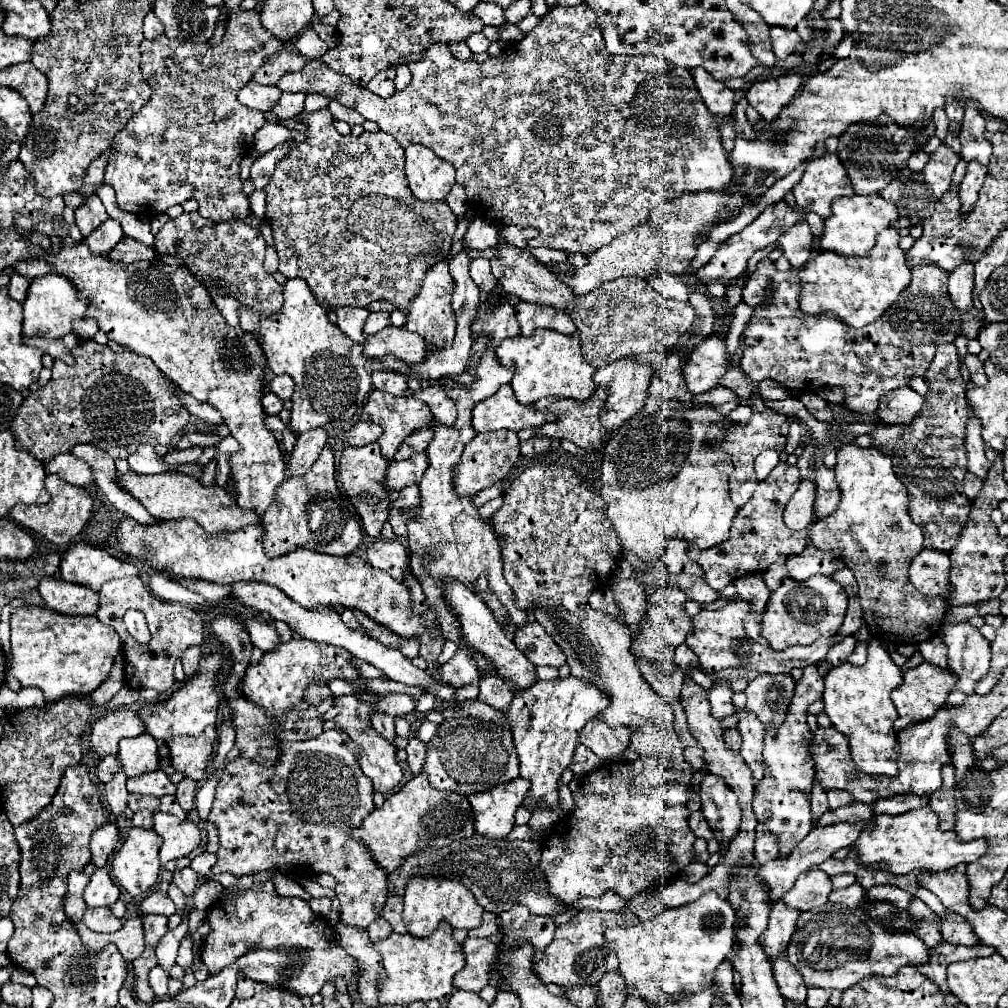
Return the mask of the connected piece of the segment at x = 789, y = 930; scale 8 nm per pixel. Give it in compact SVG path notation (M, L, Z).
M782 901L772 903L770 917L768 917L768 927L758 937L758 943L762 945L762 949L764 949L764 953L770 961L778 959L778 953L786 951L788 941L794 933L794 921L798 919L798 913L800 911L786 907Z

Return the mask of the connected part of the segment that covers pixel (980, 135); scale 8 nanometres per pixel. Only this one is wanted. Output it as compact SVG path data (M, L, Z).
M968 103L964 119L962 119L962 129L960 129L960 157L968 161L978 161L980 165L988 165L990 155L992 155L992 145L984 137L984 125L986 119L976 107L976 103Z

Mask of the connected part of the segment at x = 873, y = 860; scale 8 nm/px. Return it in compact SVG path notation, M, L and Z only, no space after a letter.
M930 807L906 811L902 815L876 815L872 827L864 827L854 843L858 851L858 863L870 871L888 871L894 875L904 875L914 869L926 871L946 871L958 863L978 861L986 853L984 841L958 843L952 831L938 829L938 815Z

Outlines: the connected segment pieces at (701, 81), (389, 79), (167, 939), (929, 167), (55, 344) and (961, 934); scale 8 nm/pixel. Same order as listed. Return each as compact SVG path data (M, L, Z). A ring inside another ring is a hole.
M692 69L690 73L694 77L696 89L700 91L704 105L714 115L730 115L732 107L736 105L734 91L728 89L722 81L712 81L712 77L710 77L710 73L706 73L706 69Z
M394 67L382 69L382 73L378 73L378 75L368 83L368 89L370 89L372 93L376 93L378 97L391 97L395 92L395 75Z
M192 907L182 915L182 923L174 929L174 931L168 931L158 947L156 947L156 957L158 957L158 965L164 969L164 971L170 971L170 967L176 963L176 953L178 953L178 947L180 947L180 941L182 937L188 933L188 915L190 915Z
M944 143L930 155L930 161L926 163L922 173L924 173L926 181L930 183L936 199L940 199L948 191L950 181L952 181L952 173L954 173L954 167L958 161L960 161L958 153L952 151Z
M24 337L24 345L32 345L32 347L38 347L38 349L42 349L44 353L48 353L52 359L60 359L60 361L64 361L66 365L74 365L74 357L72 357L72 353L64 347L64 343L60 341L60 339L28 339L28 337Z
M946 913L938 917L942 919L942 923L938 925L938 931L944 941L954 945L966 945L966 947L976 947L980 943L978 937L974 937L974 931L970 929L970 925L960 915Z

